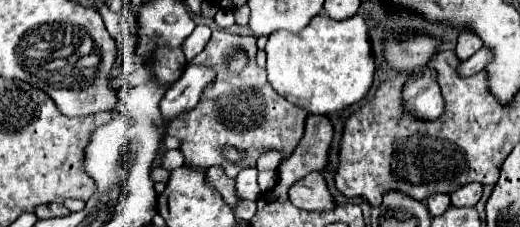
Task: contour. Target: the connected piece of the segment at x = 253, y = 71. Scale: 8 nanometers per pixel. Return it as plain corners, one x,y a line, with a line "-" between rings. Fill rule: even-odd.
214,31
208,45
202,53
198,53
188,65
206,65
214,67
218,71
214,83
202,91
202,99
194,107
194,123
178,123
168,125
168,135
174,135
180,139
180,151
184,155
184,165
208,169
208,167
222,167
226,175
236,177
242,169
254,167
256,159
264,155
266,151
280,151
286,159
294,147
298,145
302,133
304,133
304,119
306,111
302,107
292,105
290,101
282,99
270,87
266,79
266,69
260,69
256,63
256,39
252,35
234,35
228,31
-
230,47
244,47
250,61
238,75
226,73
226,69
218,67
222,61
222,55
230,51
-
222,145
234,145
238,149
246,151
246,159
240,165
232,165
220,157

